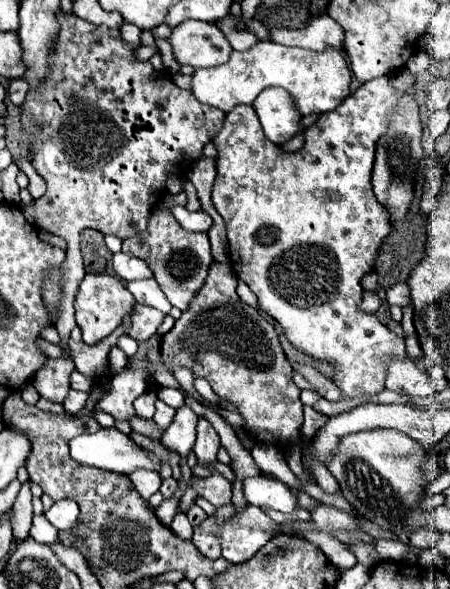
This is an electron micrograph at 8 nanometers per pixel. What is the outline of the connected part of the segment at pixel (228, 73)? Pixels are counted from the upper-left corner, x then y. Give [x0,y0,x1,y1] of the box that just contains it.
[193,42,351,116]

